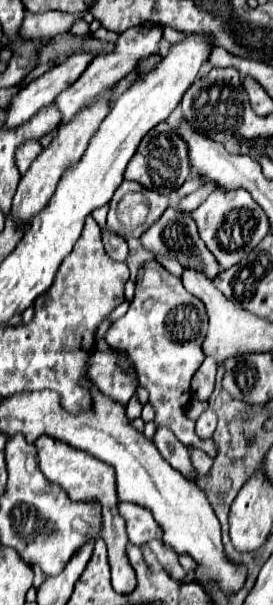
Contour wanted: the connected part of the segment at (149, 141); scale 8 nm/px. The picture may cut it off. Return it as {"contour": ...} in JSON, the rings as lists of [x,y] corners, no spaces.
{"contour":[[[162,122],[160,126],[156,126],[144,136],[144,142],[140,142],[140,148],[132,156],[124,176],[126,180],[140,182],[144,188],[154,190],[158,194],[170,194],[178,190],[190,176],[188,150],[184,146],[184,140],[176,134],[176,130],[168,122]]]}

